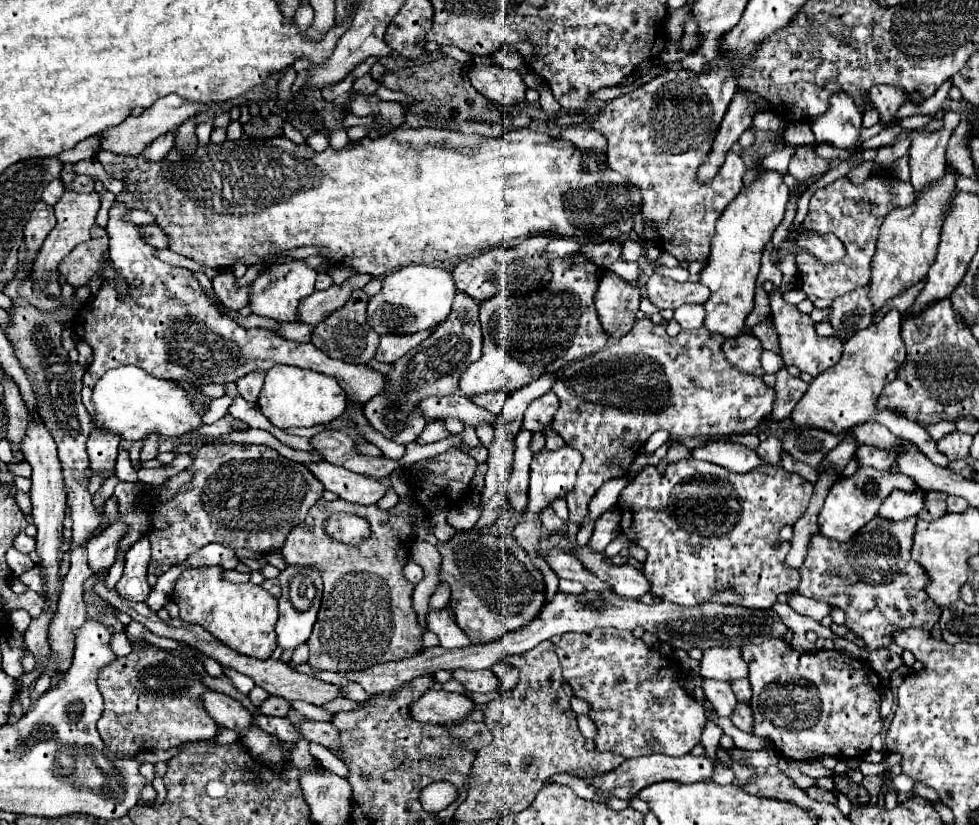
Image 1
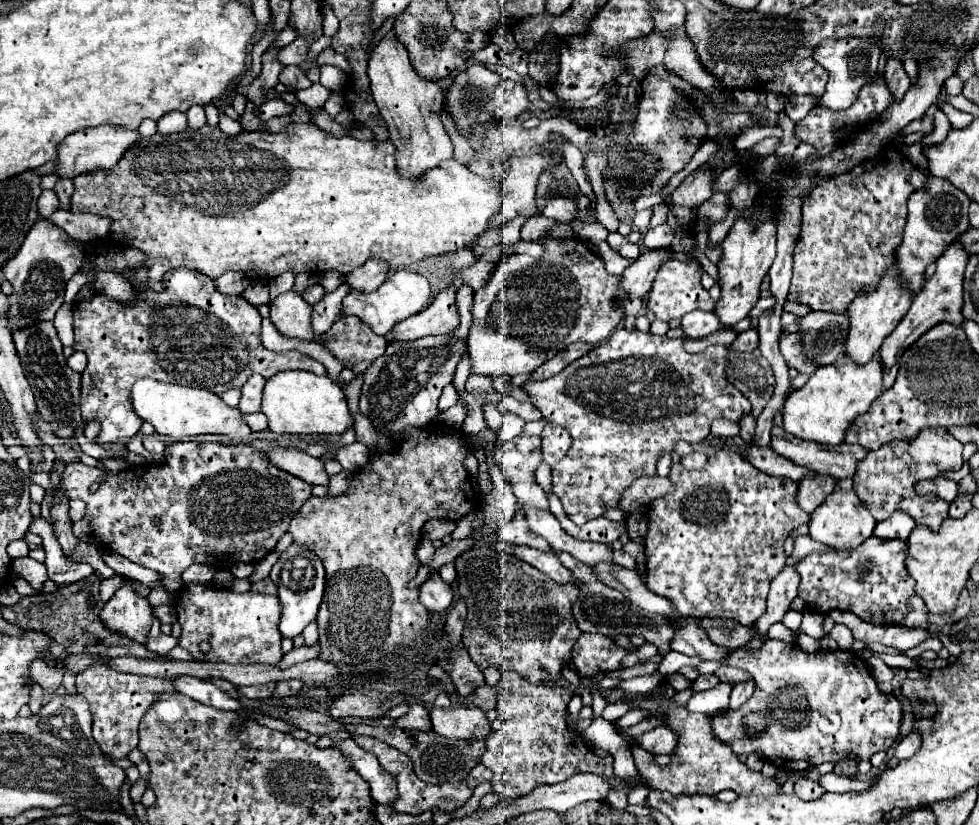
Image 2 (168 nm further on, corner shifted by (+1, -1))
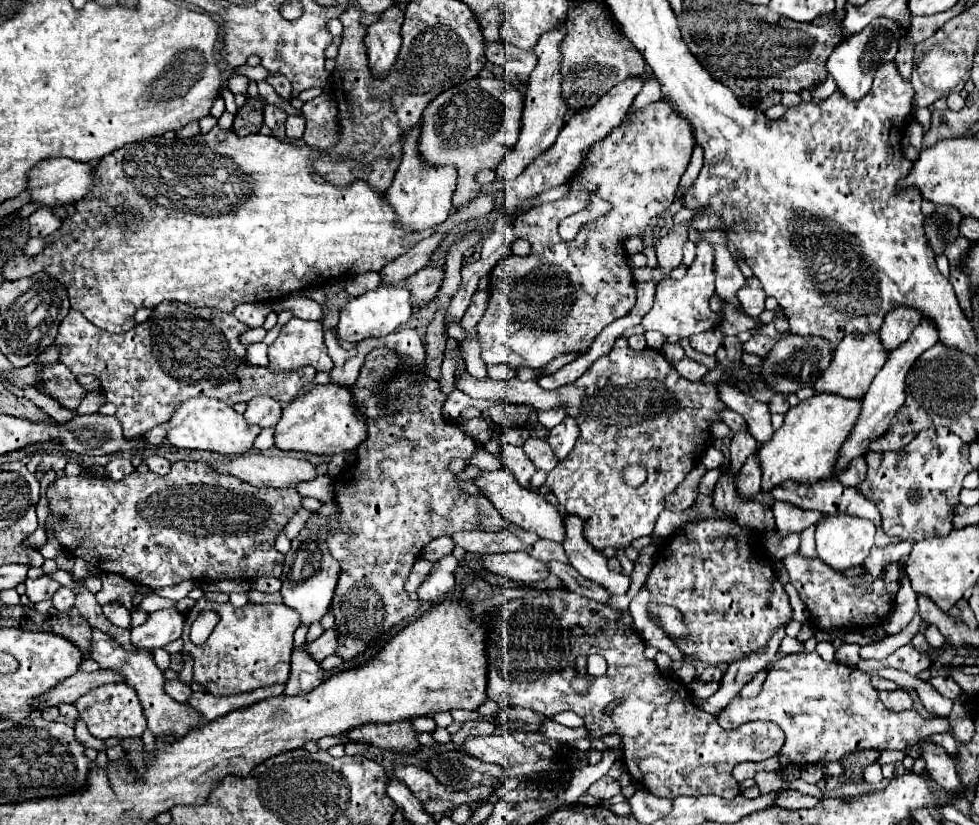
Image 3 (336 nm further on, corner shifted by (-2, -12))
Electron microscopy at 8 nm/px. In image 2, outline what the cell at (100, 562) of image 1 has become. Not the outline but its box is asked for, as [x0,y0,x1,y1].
[30,518,94,586]

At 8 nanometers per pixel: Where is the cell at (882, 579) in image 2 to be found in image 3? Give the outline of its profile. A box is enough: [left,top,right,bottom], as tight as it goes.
[783,553,903,631]

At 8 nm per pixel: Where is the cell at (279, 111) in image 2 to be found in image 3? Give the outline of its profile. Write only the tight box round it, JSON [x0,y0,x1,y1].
[285,115,305,139]

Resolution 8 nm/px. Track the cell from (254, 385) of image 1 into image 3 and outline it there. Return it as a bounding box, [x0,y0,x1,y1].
[243,395,281,427]

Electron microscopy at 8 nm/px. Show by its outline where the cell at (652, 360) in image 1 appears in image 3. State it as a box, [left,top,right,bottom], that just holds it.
[455,337,727,551]

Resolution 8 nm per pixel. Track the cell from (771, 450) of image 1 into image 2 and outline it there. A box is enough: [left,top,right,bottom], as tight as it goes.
[740,416,756,444]

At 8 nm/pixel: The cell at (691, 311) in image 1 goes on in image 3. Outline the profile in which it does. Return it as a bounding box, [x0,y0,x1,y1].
[689,327,723,355]

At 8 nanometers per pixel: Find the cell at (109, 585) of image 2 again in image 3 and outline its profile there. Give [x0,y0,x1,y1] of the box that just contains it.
[103,603,131,627]

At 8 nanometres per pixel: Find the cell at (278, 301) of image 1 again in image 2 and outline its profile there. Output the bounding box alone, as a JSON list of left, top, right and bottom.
[270,290,316,342]

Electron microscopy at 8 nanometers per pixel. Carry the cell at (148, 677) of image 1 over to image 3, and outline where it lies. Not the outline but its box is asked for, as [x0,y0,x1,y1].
[75,683,145,739]

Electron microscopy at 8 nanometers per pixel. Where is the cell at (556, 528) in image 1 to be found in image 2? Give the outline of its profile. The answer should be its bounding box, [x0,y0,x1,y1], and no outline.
[494,434,548,508]

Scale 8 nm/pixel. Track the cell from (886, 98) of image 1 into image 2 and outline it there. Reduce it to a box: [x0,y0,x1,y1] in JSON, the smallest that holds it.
[884,56,910,100]

